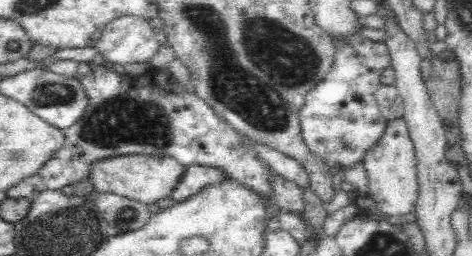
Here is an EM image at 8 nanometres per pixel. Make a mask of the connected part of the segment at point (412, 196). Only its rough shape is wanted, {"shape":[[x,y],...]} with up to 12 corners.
{"shape":[[389,120],[362,159],[380,217],[411,219],[419,195],[415,147]]}

